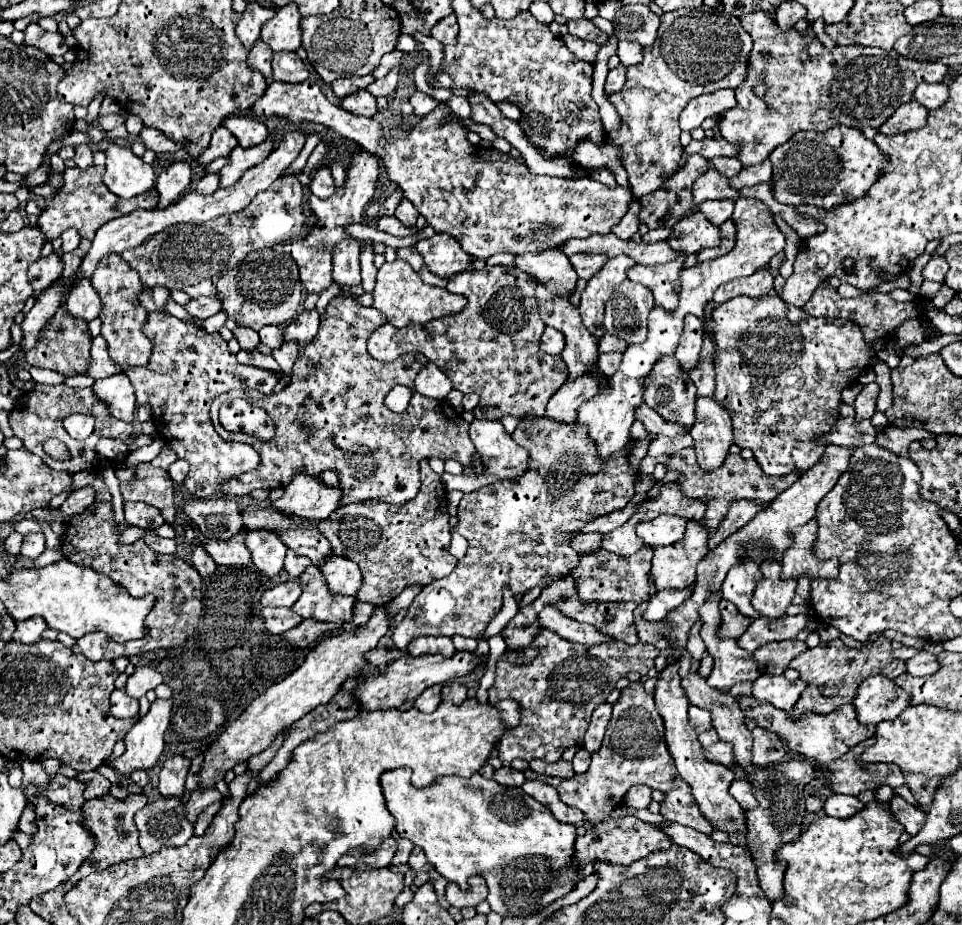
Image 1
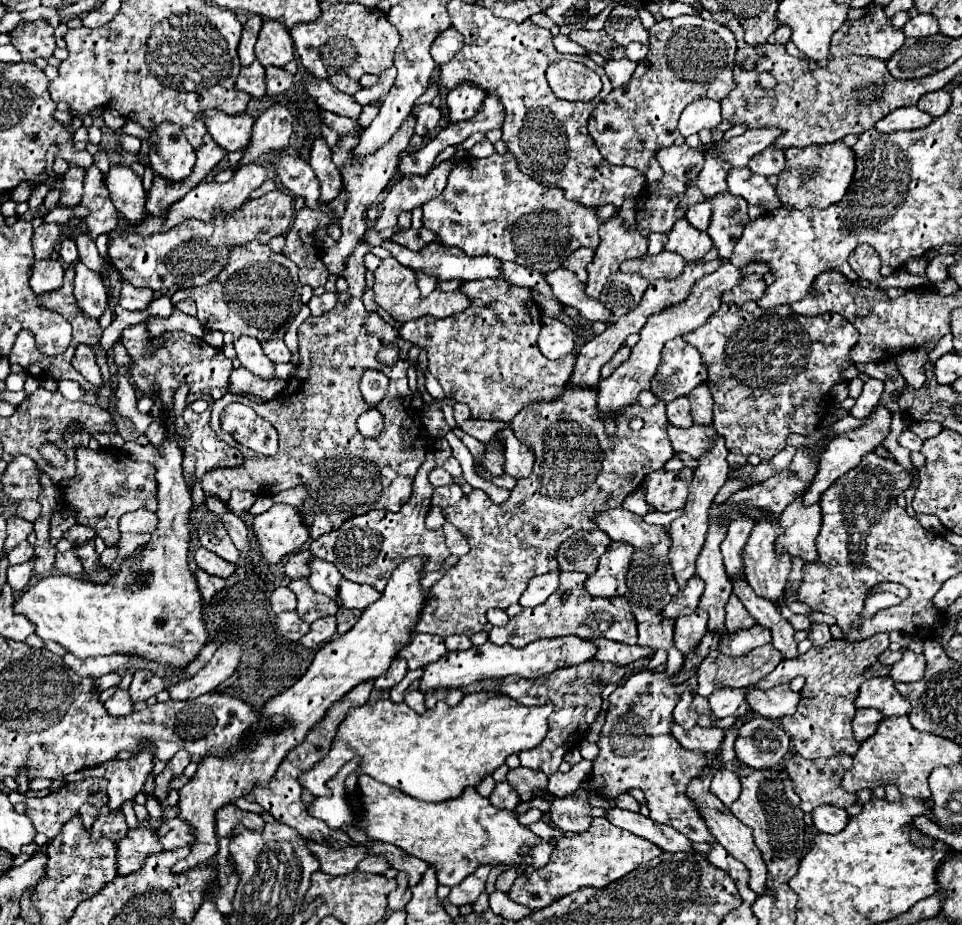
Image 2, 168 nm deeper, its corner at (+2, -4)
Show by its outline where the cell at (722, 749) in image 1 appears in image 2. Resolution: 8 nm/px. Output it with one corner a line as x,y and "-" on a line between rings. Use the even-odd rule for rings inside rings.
672,722
670,726
670,732
672,736
688,750
698,750
706,756
714,756
718,754
720,750
720,744
724,740
724,734
720,728
700,728
700,726
694,726
690,730
682,730
678,724

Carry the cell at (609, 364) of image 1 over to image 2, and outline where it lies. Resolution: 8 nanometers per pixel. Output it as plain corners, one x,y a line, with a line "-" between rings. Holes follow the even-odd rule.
622,346
614,356
612,356
612,360
602,368
602,378
606,378
606,376
610,376
624,360
628,360
630,358
630,348
628,346

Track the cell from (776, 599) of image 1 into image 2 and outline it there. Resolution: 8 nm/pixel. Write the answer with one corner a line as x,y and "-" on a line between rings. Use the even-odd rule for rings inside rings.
762,518
760,522
756,522
756,526
752,528
750,532
750,538
748,542
744,544
744,550
742,550
742,560
744,560
744,574
750,582
750,586
754,588
754,592
762,598
768,598
768,600
776,600
782,592
784,592
784,586
786,586
786,578
790,574
790,556
778,556
776,554
776,538
778,538
778,532
782,532
782,526
778,526
776,518
770,520
770,518

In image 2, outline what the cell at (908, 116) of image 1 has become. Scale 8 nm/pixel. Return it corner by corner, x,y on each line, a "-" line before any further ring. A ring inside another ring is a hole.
916,106
910,108
898,108
894,112
890,112
888,116
884,116
882,120
878,120
876,130
878,132
894,132
894,130
916,130
916,128
924,128
932,122
932,116
928,116
926,112
920,112

